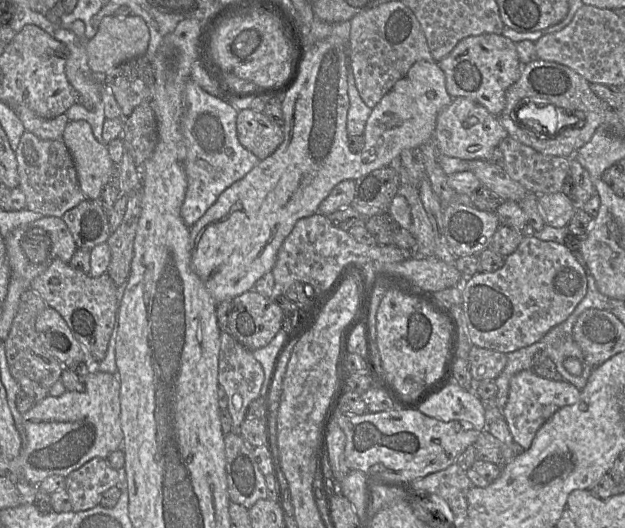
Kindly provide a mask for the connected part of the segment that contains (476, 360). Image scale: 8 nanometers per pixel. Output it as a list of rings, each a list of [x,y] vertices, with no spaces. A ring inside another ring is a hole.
[[[473,345],[468,360],[474,382],[481,382],[495,380],[501,374],[507,363],[507,355]]]

